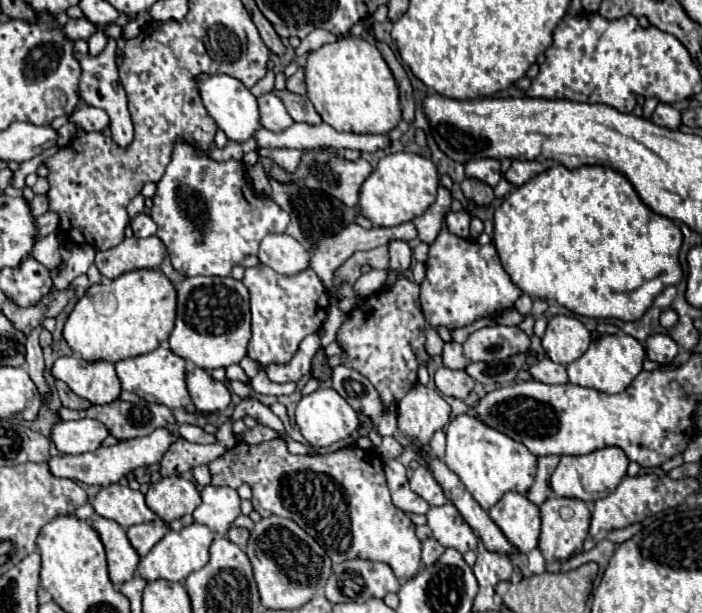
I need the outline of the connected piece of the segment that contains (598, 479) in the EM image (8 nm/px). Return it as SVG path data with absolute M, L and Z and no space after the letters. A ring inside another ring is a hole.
M604 447L580 457L562 457L556 471L552 473L550 485L556 497L598 501L610 495L618 487L620 479L626 475L626 467L628 467L628 459L620 447Z

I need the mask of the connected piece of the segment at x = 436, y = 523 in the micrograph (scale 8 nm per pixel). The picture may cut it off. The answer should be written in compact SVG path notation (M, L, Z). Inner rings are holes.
M452 503L430 507L426 519L428 519L428 527L432 529L436 541L442 543L442 547L454 547L462 553L476 549L478 537L474 535L470 525L462 519L462 515Z

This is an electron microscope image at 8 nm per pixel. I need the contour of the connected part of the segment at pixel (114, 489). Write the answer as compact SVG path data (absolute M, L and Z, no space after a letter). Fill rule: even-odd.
M118 483L102 487L92 505L100 517L116 521L124 529L158 519L158 515L146 507L144 495L140 491Z

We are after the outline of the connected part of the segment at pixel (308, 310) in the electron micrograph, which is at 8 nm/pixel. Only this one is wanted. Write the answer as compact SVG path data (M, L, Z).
M258 263L244 271L242 283L250 291L250 311L252 311L252 339L248 343L248 357L262 367L272 363L290 363L298 353L304 337L320 329L326 319L328 291L324 283L308 267L298 275L278 275L274 269Z

